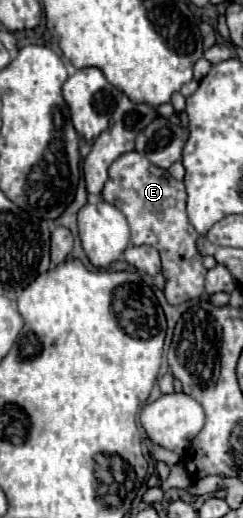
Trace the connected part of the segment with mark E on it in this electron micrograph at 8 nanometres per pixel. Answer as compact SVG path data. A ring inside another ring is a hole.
M133 150L111 164L109 180L103 186L101 198L125 214L131 228L131 242L135 246L147 244L157 248L161 254L165 276L163 292L169 304L181 304L203 294L207 268L203 266L203 256L197 250L197 240L201 236L187 218L187 193L183 181L174 179L166 170L153 170L149 160Z

